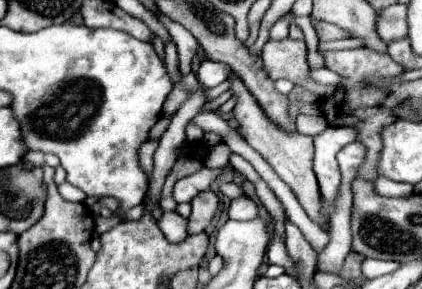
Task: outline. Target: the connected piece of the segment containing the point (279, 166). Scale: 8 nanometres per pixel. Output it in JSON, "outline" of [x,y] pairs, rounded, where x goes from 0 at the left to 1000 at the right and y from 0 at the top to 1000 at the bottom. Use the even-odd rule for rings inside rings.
{"outline":[[[555,270],[550,284],[550,318],[564,339],[564,360],[555,374],[555,401],[569,429],[569,457],[578,471],[578,484],[607,519],[616,526],[616,540],[649,581],[649,595],[692,651],[692,664],[701,671],[706,699],[716,706],[716,720],[725,727],[725,740],[735,747],[735,761],[744,761],[763,796],[773,796],[773,768],[763,747],[763,699],[758,699],[758,651],[754,651],[754,623],[749,602],[739,588],[739,547],[744,547],[744,505],[739,505],[739,471],[720,471],[720,464],[673,464],[673,450],[654,450],[626,388],[616,388],[616,367],[607,367],[597,325],[583,311],[583,298],[573,291],[569,270]]]}

